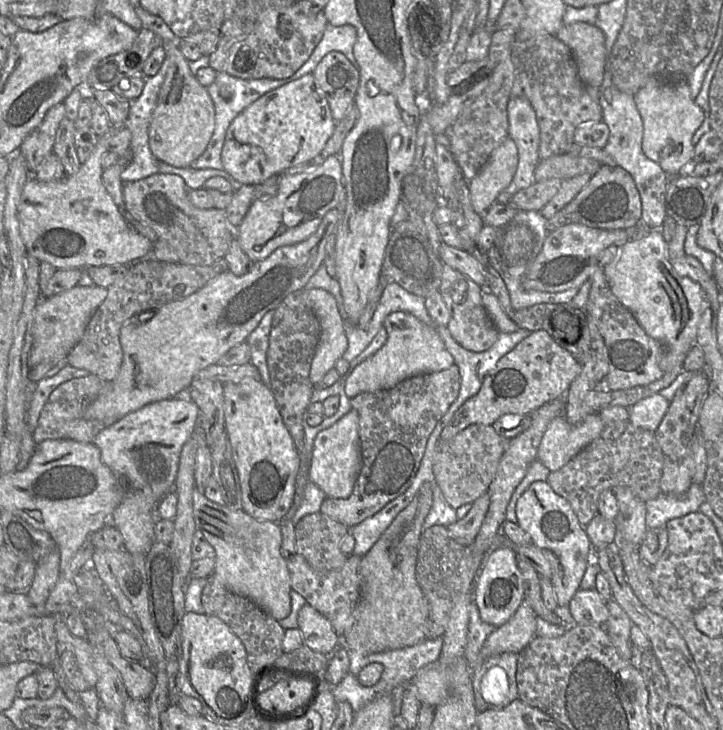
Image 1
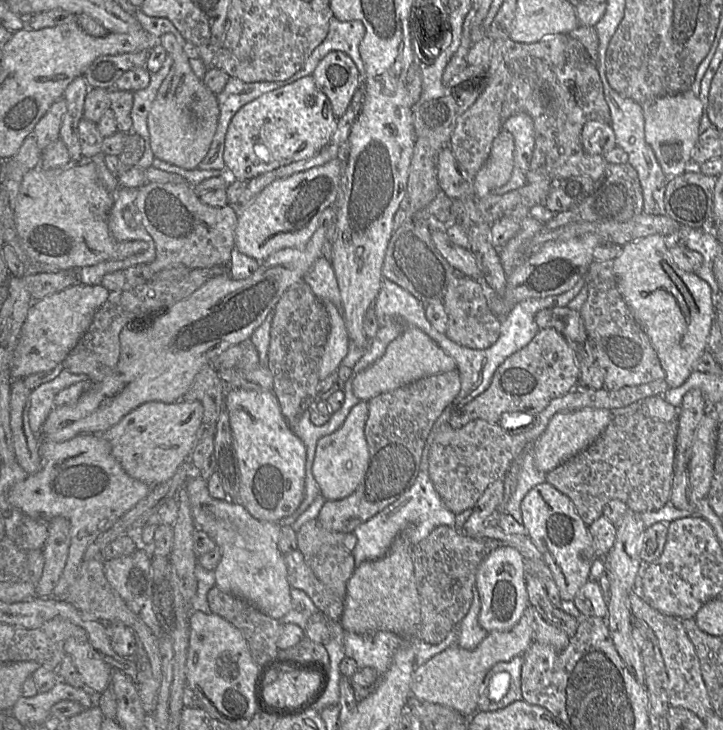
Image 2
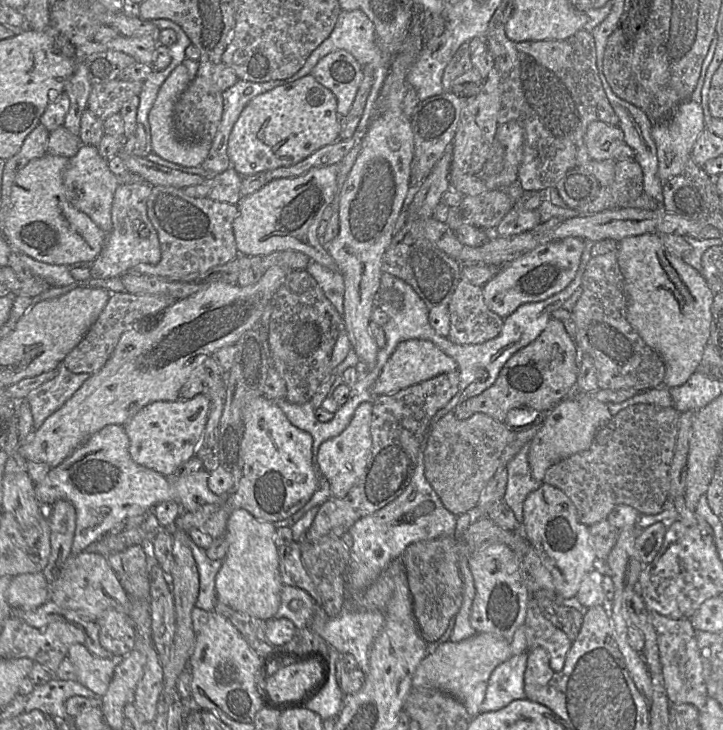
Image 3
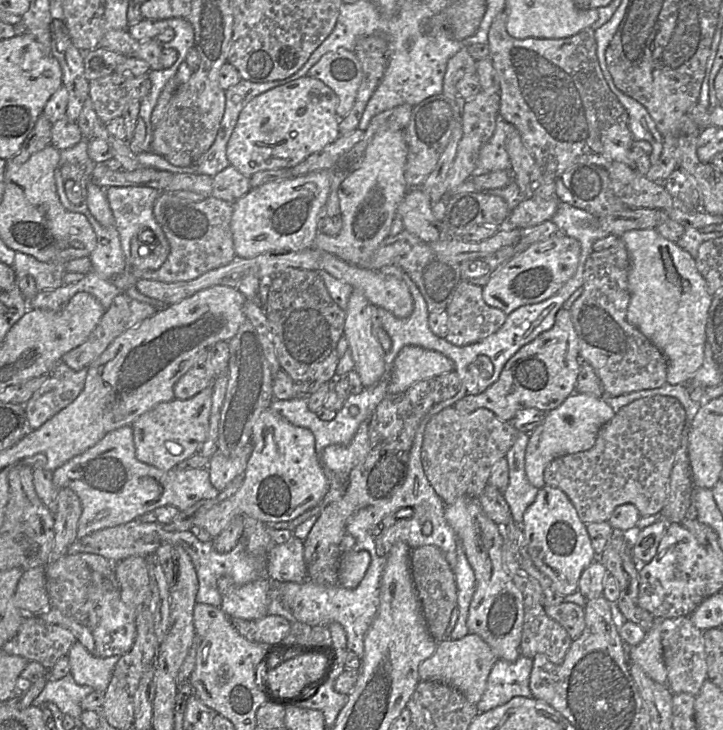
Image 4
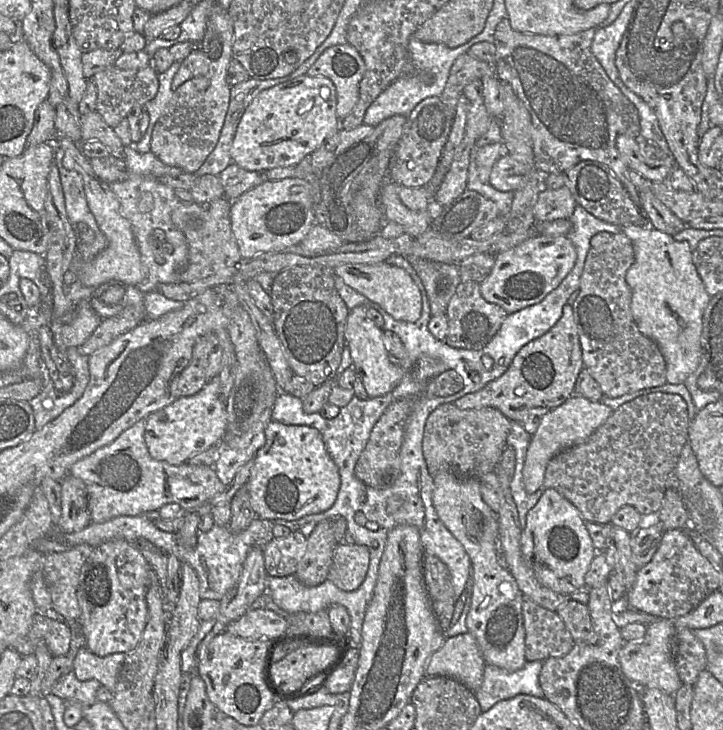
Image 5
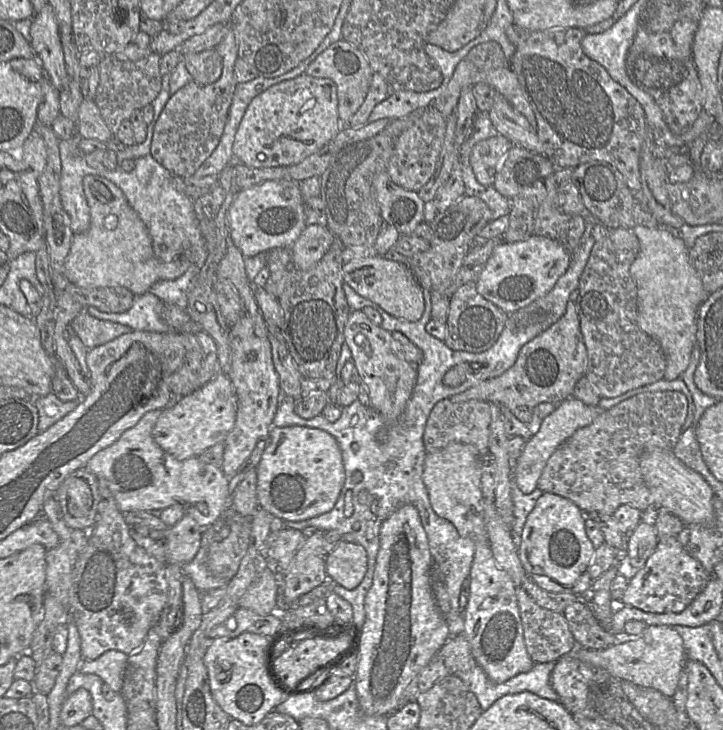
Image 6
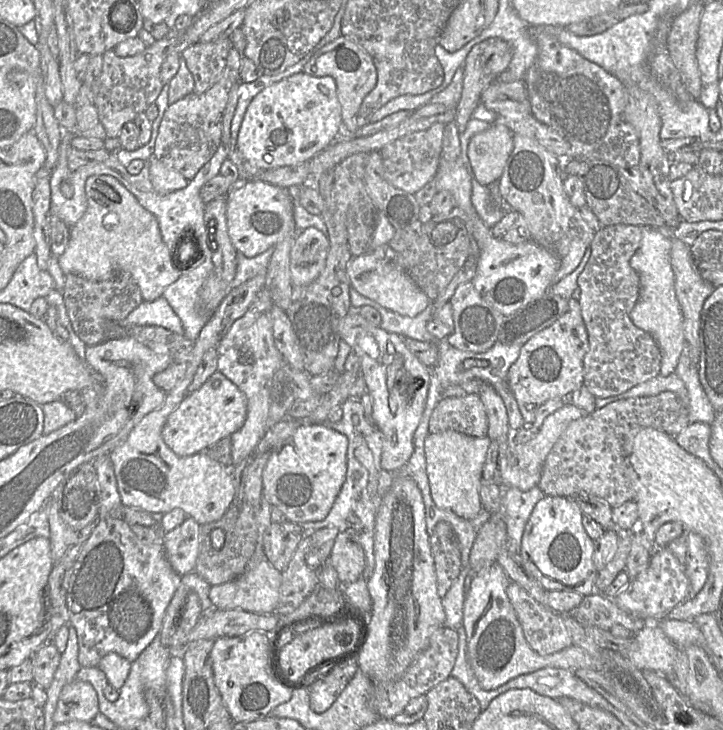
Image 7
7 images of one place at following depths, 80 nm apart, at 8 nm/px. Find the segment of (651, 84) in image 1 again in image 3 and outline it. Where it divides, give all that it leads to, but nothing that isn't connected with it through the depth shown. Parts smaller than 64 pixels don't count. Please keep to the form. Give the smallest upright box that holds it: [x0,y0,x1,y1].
[651,99,706,181]

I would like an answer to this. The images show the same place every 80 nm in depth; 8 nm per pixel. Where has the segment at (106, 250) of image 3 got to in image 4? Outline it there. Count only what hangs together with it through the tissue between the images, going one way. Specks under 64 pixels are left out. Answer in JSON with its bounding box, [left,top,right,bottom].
[105,186,170,271]

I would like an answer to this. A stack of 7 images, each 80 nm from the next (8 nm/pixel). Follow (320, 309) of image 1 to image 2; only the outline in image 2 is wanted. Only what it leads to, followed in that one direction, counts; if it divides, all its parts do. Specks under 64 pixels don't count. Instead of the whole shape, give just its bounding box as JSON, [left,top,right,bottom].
[318,301,349,380]

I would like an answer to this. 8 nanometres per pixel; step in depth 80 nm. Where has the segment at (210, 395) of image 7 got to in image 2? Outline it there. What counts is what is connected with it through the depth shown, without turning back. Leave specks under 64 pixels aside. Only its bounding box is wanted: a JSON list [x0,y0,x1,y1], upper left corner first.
[103,400,203,488]

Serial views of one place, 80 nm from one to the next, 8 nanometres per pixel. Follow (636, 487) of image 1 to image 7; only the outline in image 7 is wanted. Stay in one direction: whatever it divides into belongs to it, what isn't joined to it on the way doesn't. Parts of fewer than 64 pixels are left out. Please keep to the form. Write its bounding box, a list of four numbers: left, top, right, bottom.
[537,391,681,508]

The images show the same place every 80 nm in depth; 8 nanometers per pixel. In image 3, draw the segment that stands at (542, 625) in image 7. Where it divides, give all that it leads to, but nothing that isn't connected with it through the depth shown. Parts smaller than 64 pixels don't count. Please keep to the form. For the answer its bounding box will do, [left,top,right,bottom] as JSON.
[524,597,572,672]

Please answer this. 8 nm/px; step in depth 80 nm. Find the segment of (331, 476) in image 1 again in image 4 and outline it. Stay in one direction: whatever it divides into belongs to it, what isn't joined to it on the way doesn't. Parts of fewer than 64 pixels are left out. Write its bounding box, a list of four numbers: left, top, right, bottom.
[321,419,369,482]

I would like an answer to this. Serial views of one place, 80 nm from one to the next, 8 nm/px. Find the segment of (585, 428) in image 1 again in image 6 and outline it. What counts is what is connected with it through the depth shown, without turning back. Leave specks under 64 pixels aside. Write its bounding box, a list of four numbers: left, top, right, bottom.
[512,397,602,494]

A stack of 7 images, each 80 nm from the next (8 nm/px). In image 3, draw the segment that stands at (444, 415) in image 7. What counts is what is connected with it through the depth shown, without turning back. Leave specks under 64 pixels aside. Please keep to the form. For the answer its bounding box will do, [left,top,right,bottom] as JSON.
[424,411,542,515]

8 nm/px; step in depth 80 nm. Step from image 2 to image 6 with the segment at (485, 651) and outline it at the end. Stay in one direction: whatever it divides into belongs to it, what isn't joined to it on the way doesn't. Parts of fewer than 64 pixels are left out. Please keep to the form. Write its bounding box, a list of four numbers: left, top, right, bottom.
[436,635,478,675]

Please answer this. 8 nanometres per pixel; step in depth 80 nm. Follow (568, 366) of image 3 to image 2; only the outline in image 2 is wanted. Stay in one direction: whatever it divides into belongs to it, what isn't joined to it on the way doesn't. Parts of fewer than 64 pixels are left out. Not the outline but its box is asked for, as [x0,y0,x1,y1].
[448,328,580,429]

